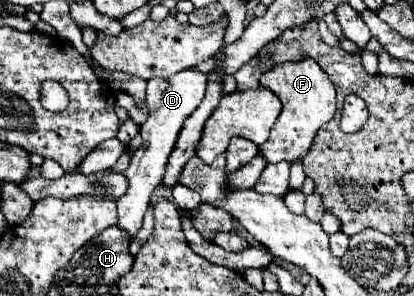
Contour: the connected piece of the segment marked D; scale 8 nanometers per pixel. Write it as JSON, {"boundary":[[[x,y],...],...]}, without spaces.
{"boundary":[[[195,67],[185,69],[169,79],[149,79],[147,81],[147,107],[149,107],[149,117],[147,121],[141,125],[141,137],[143,143],[141,147],[135,151],[125,175],[129,179],[129,189],[127,193],[117,201],[117,209],[119,209],[119,227],[129,231],[129,235],[133,237],[143,223],[143,215],[147,205],[151,203],[151,191],[161,183],[163,175],[165,175],[165,167],[169,161],[169,155],[175,147],[177,135],[185,123],[185,119],[199,107],[203,95],[205,95],[205,73],[197,71]]]}

